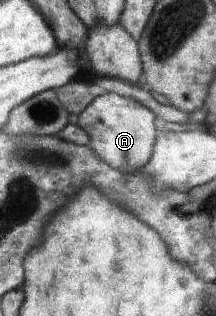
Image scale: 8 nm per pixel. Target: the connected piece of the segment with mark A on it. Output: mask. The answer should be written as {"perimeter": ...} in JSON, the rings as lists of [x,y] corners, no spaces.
{"perimeter":[[[97,92],[96,99],[79,117],[79,124],[92,136],[90,146],[106,163],[123,174],[134,174],[146,167],[157,141],[156,115],[131,97],[115,92]]]}

